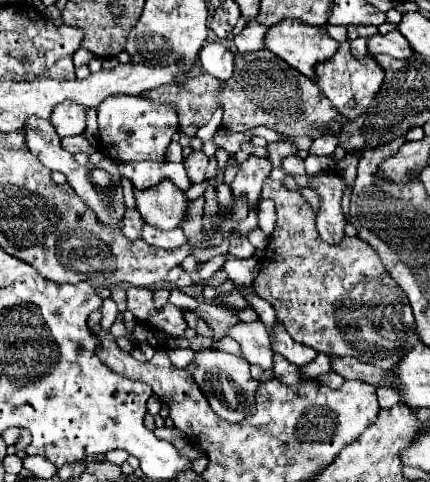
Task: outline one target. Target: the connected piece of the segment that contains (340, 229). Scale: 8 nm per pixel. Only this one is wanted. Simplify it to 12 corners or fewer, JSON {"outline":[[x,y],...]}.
{"outline":[[335,173],[313,175],[321,197],[317,231],[323,241],[345,237],[341,195],[345,181]]}

